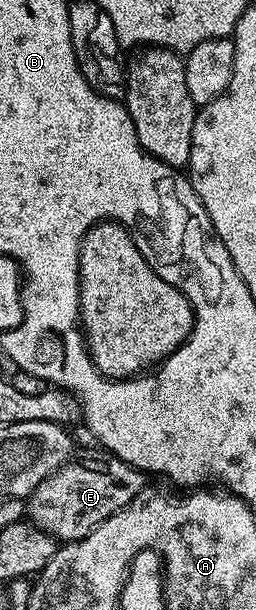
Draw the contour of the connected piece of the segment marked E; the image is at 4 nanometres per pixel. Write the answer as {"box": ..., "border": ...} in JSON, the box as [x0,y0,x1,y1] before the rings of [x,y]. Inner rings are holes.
{"box":[28,458,147,543],"border":[[[105,458],[90,459],[87,463],[71,461],[56,469],[28,496],[29,522],[62,543],[71,543],[88,537],[96,525],[108,521],[112,513],[124,509],[141,491],[147,490],[145,471],[129,467],[122,459]]]}

